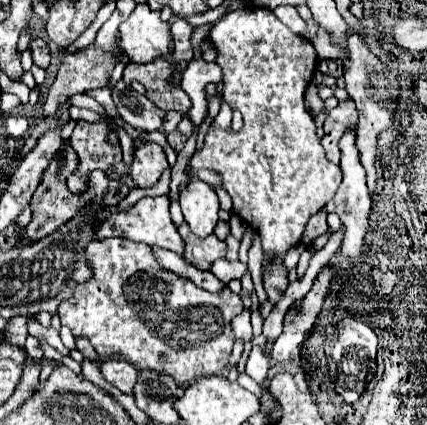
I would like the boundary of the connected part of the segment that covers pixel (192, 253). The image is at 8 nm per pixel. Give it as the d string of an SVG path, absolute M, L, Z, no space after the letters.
M186 221L178 227L178 231L180 231L180 235L186 241L184 257L190 259L190 263L194 263L198 269L208 271L208 267L210 267L210 263L214 259L226 255L226 243L220 241L216 235L208 235L206 239L200 239L200 237L196 237L190 231L190 227L188 227Z

